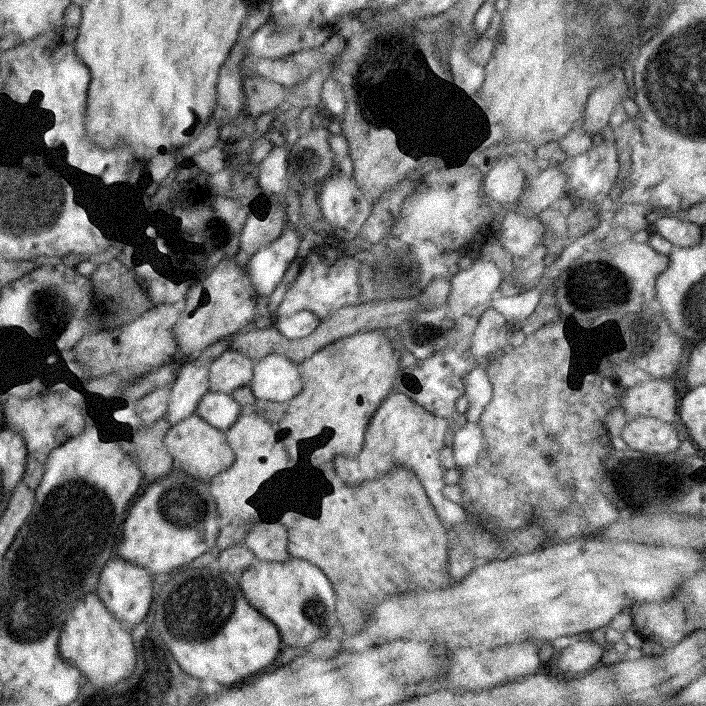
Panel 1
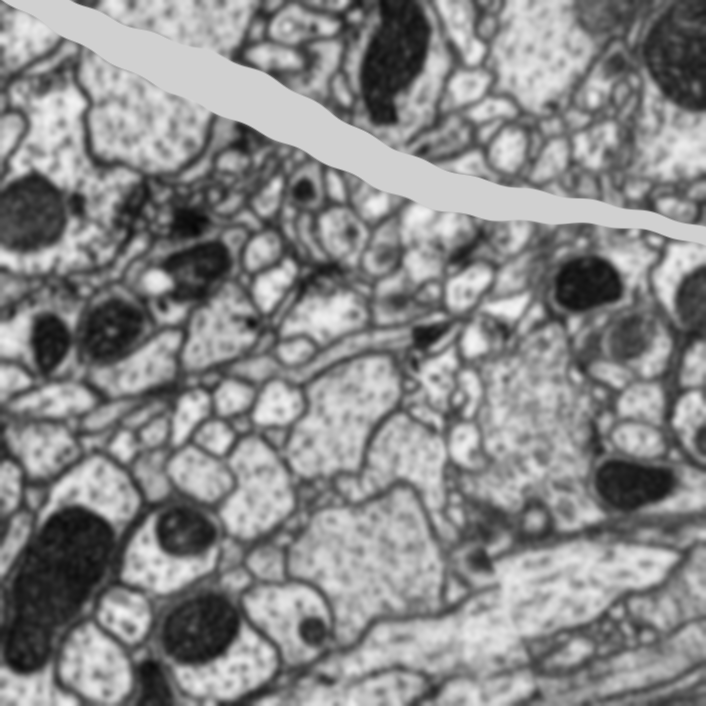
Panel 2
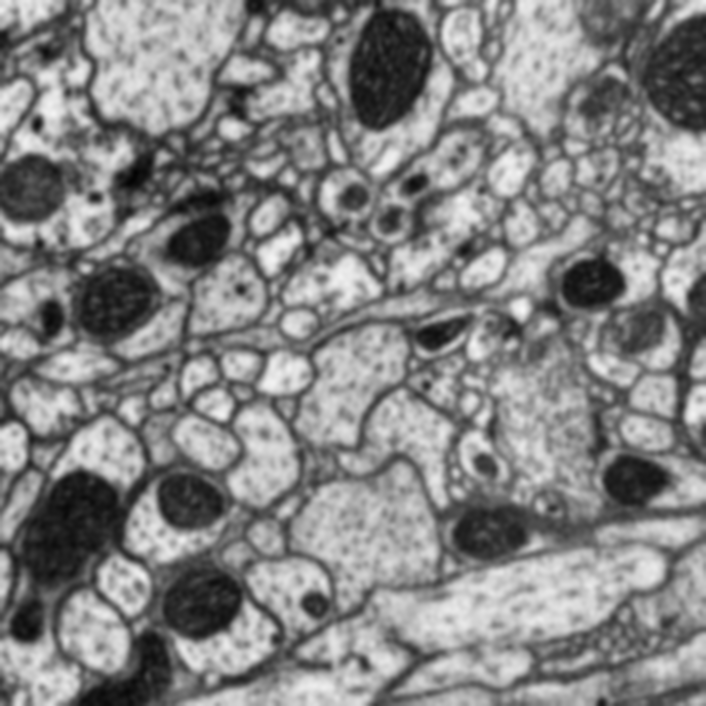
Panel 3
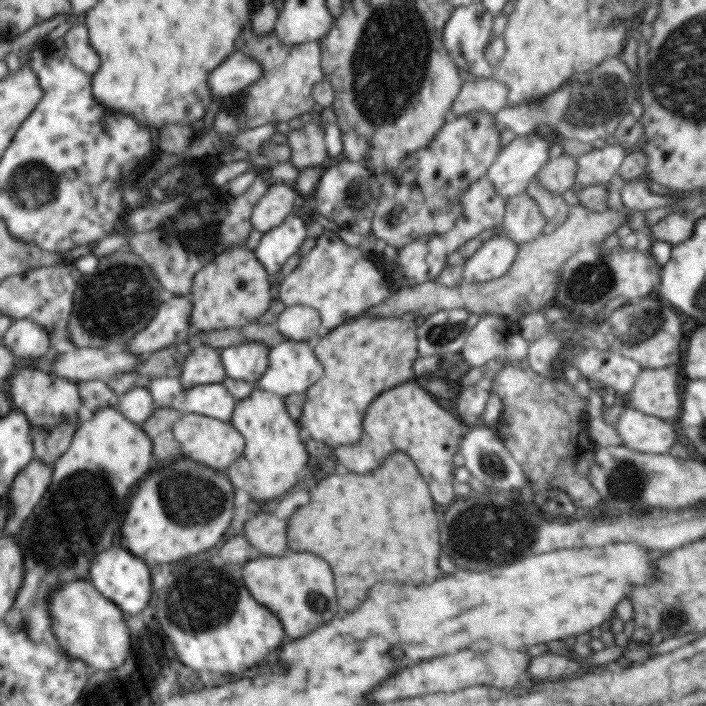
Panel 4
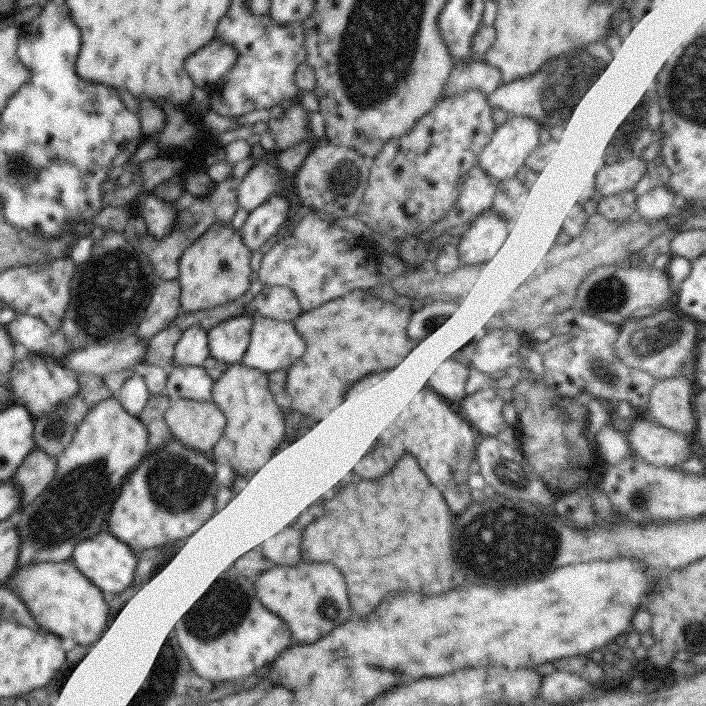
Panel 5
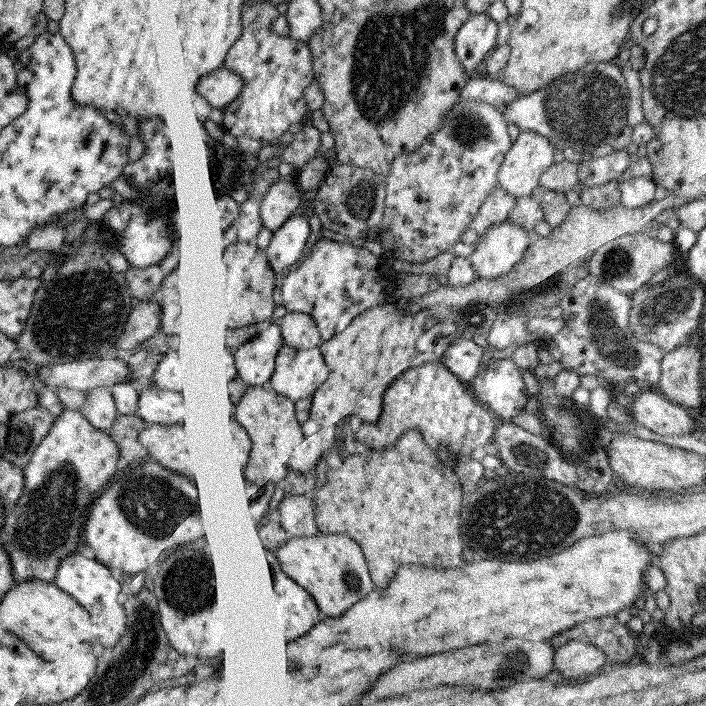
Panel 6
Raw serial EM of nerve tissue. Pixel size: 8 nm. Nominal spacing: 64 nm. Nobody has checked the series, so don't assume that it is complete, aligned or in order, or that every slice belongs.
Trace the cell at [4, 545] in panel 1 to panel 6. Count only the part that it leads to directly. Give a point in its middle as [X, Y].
[7, 481]

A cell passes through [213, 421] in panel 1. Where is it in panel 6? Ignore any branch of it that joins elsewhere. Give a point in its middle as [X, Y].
[157, 406]

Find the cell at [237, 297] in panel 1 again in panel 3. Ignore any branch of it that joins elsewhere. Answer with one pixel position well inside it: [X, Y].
[234, 295]

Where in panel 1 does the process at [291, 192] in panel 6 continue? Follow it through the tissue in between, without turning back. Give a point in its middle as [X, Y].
[262, 229]

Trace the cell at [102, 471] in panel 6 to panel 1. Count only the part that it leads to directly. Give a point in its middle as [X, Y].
[57, 559]

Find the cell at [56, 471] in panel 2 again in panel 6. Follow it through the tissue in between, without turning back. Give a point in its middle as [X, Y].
[0, 393]

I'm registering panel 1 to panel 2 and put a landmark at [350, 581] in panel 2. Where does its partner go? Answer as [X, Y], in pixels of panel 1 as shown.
[351, 557]

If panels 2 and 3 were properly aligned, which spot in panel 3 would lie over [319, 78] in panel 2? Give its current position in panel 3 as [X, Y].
[307, 88]

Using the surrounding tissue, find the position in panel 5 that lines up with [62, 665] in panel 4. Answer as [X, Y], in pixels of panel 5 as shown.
[38, 644]

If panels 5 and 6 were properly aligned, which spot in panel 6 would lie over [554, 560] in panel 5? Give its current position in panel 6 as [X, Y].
[566, 533]

